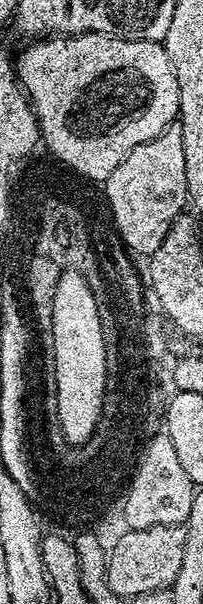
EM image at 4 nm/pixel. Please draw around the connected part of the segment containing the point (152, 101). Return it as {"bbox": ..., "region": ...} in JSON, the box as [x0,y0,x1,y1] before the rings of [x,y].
{"bbox":[16,32,181,182],"region":[[[84,32],[78,36],[54,35],[52,38],[41,38],[30,44],[33,45],[21,57],[16,57],[17,78],[36,112],[39,136],[40,139],[45,139],[45,144],[49,147],[48,155],[57,162],[60,158],[65,157],[64,167],[66,169],[80,168],[81,175],[86,179],[94,182],[104,182],[115,170],[115,166],[119,166],[119,162],[123,162],[123,158],[127,158],[127,154],[131,154],[131,150],[135,146],[139,146],[143,142],[151,142],[151,138],[155,138],[164,128],[168,128],[170,124],[178,119],[181,111],[179,106],[179,82],[175,78],[171,58],[167,58],[165,53],[164,43],[155,40],[122,40],[119,36],[106,36],[103,32]]]}

